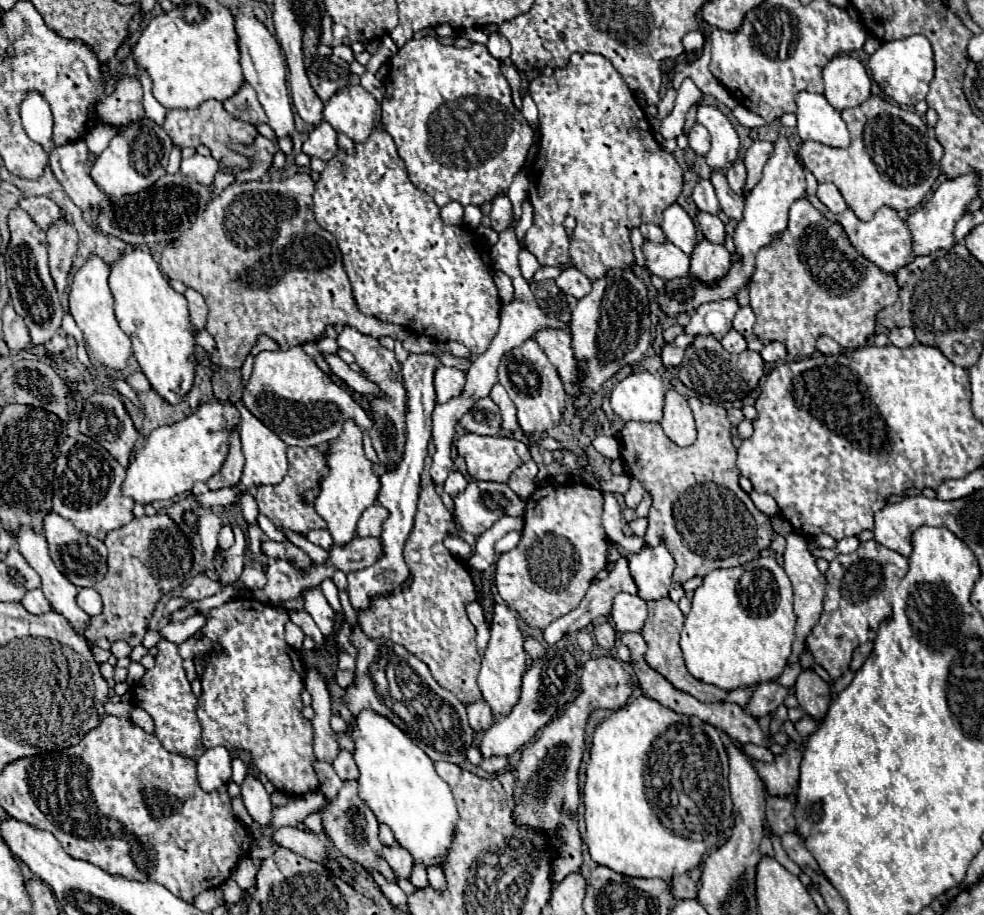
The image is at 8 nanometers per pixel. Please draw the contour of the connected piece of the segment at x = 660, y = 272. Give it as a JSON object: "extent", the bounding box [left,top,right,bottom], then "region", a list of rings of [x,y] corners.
{"extent":[643,240,689,280],"region":[[[643,240],[643,254],[645,254],[645,266],[651,274],[673,280],[679,276],[687,276],[689,272],[689,256],[683,254],[675,244],[663,242],[655,244],[649,240]]]}

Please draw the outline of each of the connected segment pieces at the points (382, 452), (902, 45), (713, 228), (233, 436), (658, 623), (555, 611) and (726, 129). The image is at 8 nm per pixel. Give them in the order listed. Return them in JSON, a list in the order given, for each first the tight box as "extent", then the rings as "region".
[{"extent":[337,326,407,472],"region":[[[345,326],[345,330],[339,334],[337,342],[341,348],[349,350],[355,356],[355,362],[361,368],[359,374],[363,378],[375,382],[381,392],[381,394],[365,394],[365,402],[369,406],[369,418],[373,422],[373,426],[371,426],[371,430],[367,430],[367,434],[379,456],[383,472],[393,472],[399,466],[401,454],[405,452],[405,440],[407,440],[407,428],[405,428],[405,424],[407,424],[407,416],[405,416],[407,414],[407,390],[403,384],[401,364],[397,362],[395,352],[383,348],[379,344],[379,340],[365,336],[365,334],[357,332],[355,328]]]},{"extent":[869,34,933,106],"region":[[[915,34],[901,40],[885,42],[877,48],[877,52],[869,58],[869,68],[873,80],[883,88],[885,96],[893,98],[899,106],[915,106],[925,100],[929,92],[929,84],[933,80],[933,50],[925,36]]]},{"extent":[697,210,725,244],"region":[[[697,210],[697,222],[699,222],[701,232],[703,232],[703,236],[707,240],[723,244],[723,240],[725,240],[725,228],[723,228],[723,222],[719,220],[719,216],[703,212],[703,210]]]},{"extent":[207,426,243,490],"region":[[[239,426],[231,428],[231,434],[229,434],[229,452],[227,452],[227,458],[221,466],[219,472],[215,472],[207,486],[211,490],[219,490],[219,488],[225,488],[225,486],[235,486],[243,474],[243,450],[241,450],[241,440],[239,440]]]},{"extent":[641,598,727,702],"region":[[[659,598],[659,600],[649,600],[647,602],[649,606],[649,616],[645,620],[645,626],[641,630],[645,642],[647,642],[647,654],[645,654],[645,660],[647,664],[657,670],[661,676],[665,676],[675,688],[683,690],[683,692],[689,692],[691,696],[695,696],[697,700],[701,702],[723,702],[727,692],[723,692],[721,688],[715,688],[711,684],[703,684],[699,680],[695,680],[687,668],[685,668],[685,662],[683,662],[683,654],[681,654],[681,648],[679,648],[679,634],[681,634],[681,628],[683,628],[683,612],[679,610],[679,606],[671,600],[671,598]]]},{"extent":[495,482,609,630],"region":[[[581,482],[539,486],[527,498],[521,542],[511,552],[501,554],[495,570],[495,586],[505,604],[531,628],[545,630],[551,622],[575,610],[595,574],[605,568],[609,538],[601,512],[601,492]]]},{"extent":[697,104,739,170],"region":[[[697,104],[697,122],[703,124],[711,134],[711,150],[707,154],[707,164],[713,170],[725,170],[727,166],[731,166],[739,154],[739,138],[729,118],[717,106]]]}]

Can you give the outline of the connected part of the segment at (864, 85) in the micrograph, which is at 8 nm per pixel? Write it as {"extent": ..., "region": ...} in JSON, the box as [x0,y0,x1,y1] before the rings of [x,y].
{"extent":[823,56,871,110],"region":[[[837,56],[823,68],[825,98],[837,110],[853,108],[871,96],[871,78],[853,56]]]}

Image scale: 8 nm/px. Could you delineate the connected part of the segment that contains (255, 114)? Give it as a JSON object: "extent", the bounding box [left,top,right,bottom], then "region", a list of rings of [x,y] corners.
{"extent":[223,82,267,126],"region":[[[243,82],[243,86],[239,88],[237,94],[233,94],[231,98],[227,98],[223,102],[223,108],[237,120],[243,120],[243,122],[249,122],[251,126],[259,126],[259,124],[265,124],[267,122],[267,116],[259,104],[259,98],[257,98],[257,92],[251,88],[251,84]]]}

